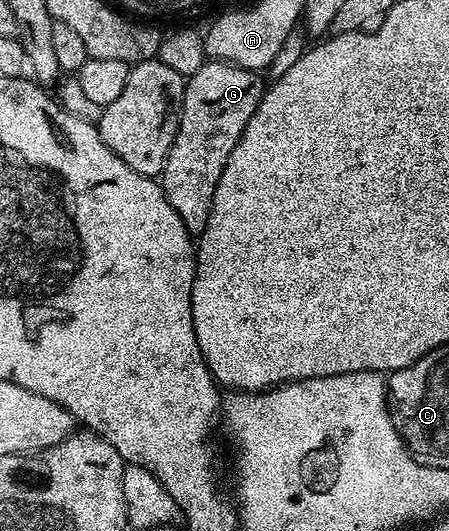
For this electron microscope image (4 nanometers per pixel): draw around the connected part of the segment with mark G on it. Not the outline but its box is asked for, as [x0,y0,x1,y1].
[158,61,266,237]

